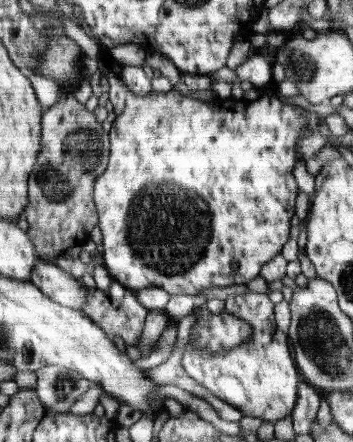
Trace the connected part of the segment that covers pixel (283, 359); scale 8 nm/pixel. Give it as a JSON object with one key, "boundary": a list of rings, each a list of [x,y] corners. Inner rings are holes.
{"boundary":[[[257,292],[228,296],[225,301],[224,311],[249,321],[253,334],[241,346],[217,356],[209,356],[207,352],[199,352],[199,348],[195,348],[193,334],[189,333],[181,356],[185,373],[199,385],[209,389],[218,399],[238,408],[243,417],[261,418],[263,422],[274,424],[292,416],[297,404],[297,374],[300,371],[294,360],[289,336],[281,331],[274,319],[276,305],[271,302],[267,293]]]}

